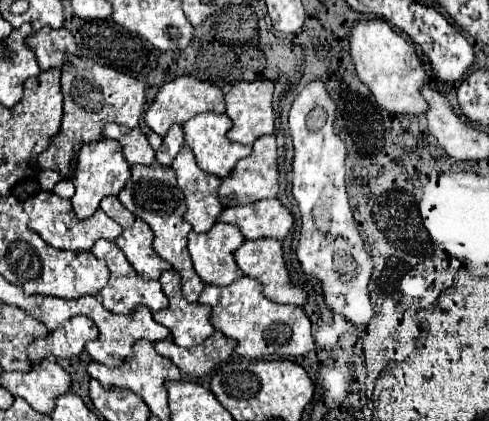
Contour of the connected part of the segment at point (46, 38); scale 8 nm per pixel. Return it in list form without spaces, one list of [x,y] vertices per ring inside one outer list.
[[[44,27],[28,39],[28,45],[34,49],[42,71],[46,71],[50,67],[62,67],[64,51],[78,53],[74,37],[66,29]]]

